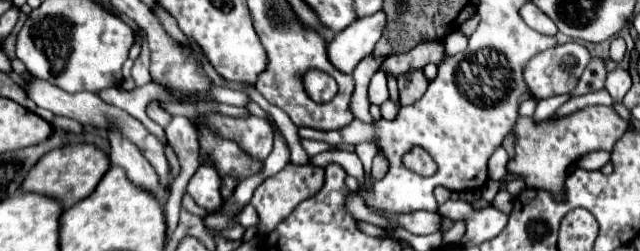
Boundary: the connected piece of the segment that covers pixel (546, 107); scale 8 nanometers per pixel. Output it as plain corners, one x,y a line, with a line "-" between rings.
557,95
557,97
553,97
553,99
541,99
539,101
539,105
537,105
537,109
535,109
535,119
539,121
539,119
547,119
549,115
553,115
563,103
567,103
571,99
571,95

